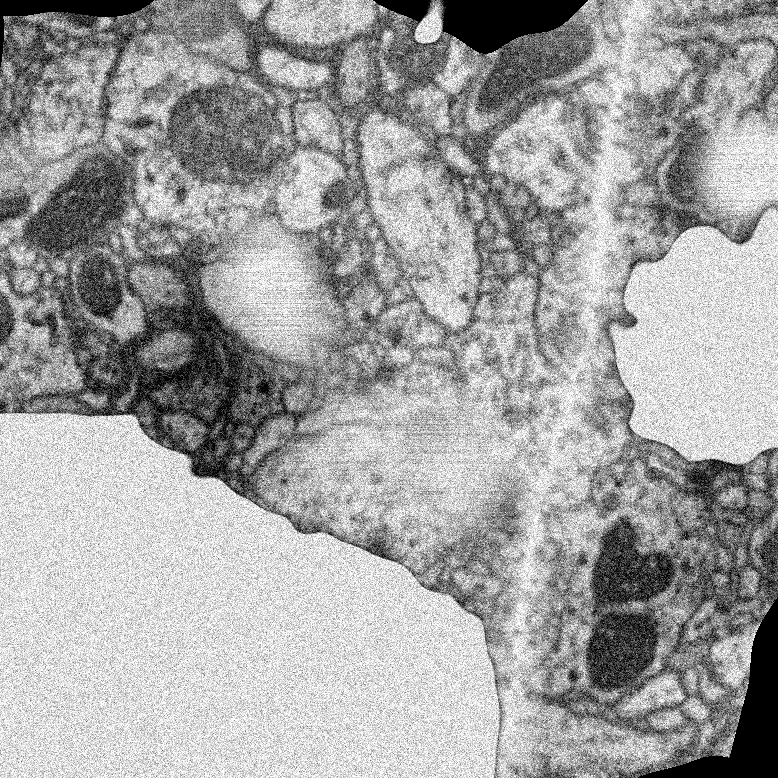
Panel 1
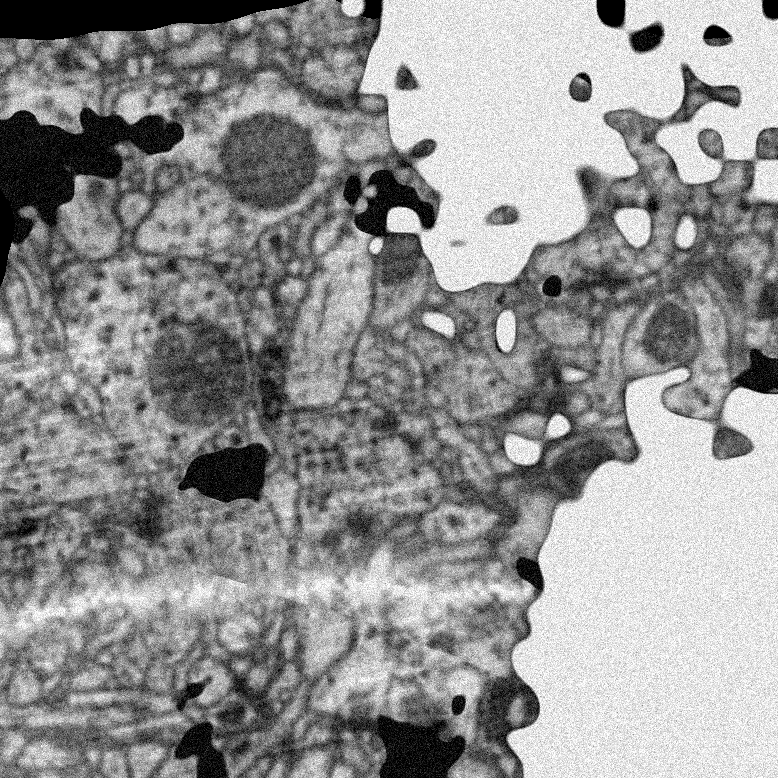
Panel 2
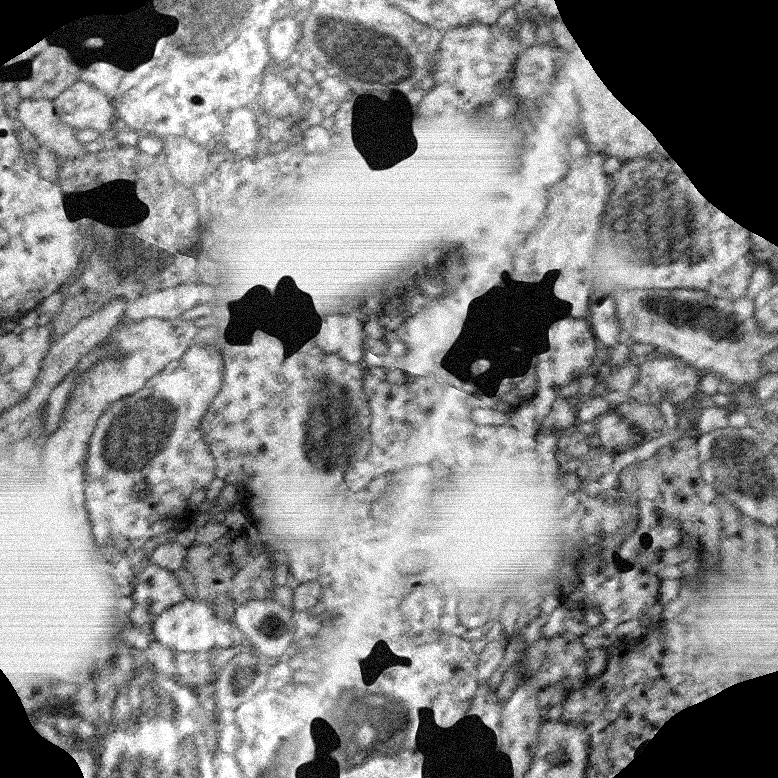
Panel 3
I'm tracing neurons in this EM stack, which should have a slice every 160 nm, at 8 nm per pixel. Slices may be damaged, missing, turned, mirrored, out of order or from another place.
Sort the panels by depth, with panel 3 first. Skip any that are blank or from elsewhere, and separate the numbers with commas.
3, 1, 2

